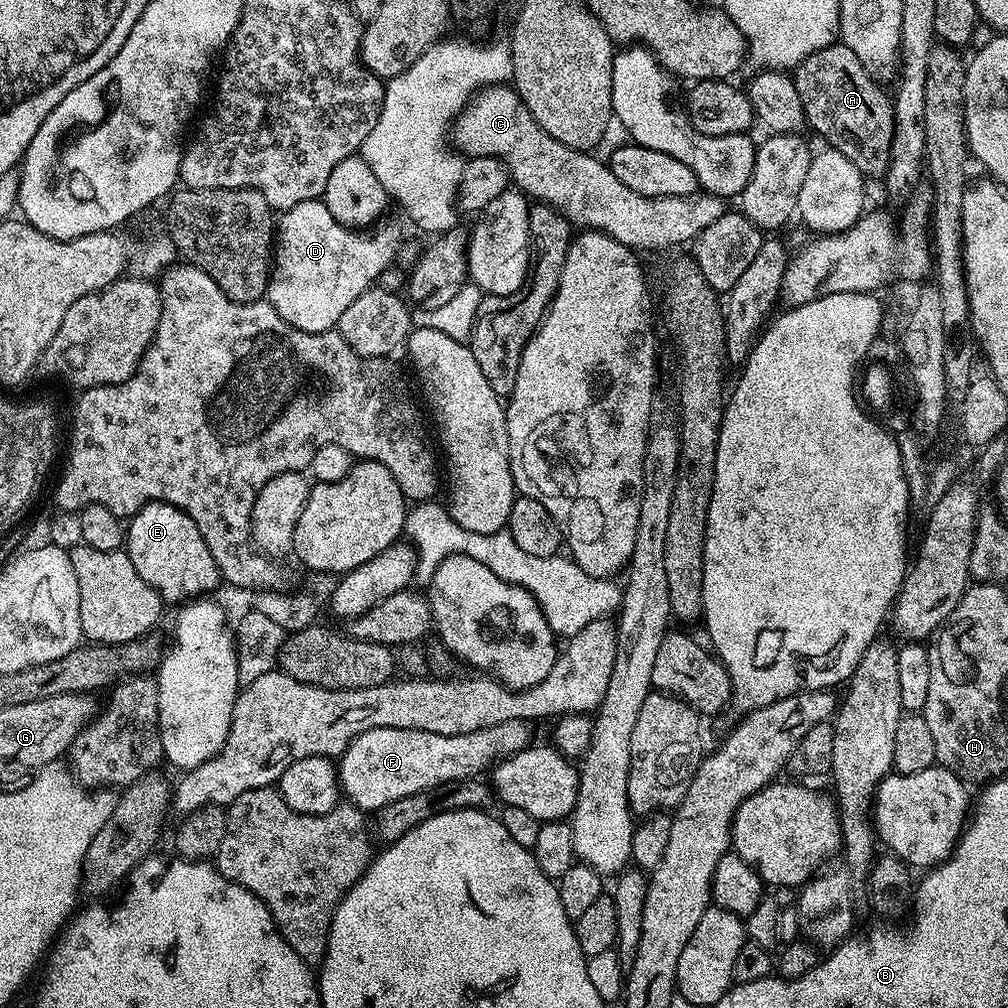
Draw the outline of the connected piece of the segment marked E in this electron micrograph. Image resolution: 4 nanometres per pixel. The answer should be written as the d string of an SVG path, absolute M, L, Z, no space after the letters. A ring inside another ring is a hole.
M155 500L142 506L142 510L135 512L127 521L126 551L130 562L134 562L134 570L142 574L142 582L150 582L160 599L169 605L180 606L185 602L207 597L216 587L221 587L222 577L214 562L214 554L210 554L206 538L202 538L198 526L194 526L194 518L190 518L190 514L178 510L178 506L168 504L164 500Z

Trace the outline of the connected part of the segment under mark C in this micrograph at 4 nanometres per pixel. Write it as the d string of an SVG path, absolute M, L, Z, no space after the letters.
M500 82L489 83L487 88L481 88L465 103L464 108L457 115L450 128L451 139L456 139L455 147L465 157L495 156L503 162L511 183L533 201L549 204L557 208L568 223L580 230L605 232L610 238L622 242L622 246L633 250L645 248L650 252L654 248L676 248L679 244L687 245L695 241L706 226L718 222L726 211L726 200L723 196L709 196L697 194L695 196L643 196L630 186L626 186L618 178L614 178L611 167L600 160L595 160L588 152L578 152L574 148L567 148L562 142L550 138L542 126L526 110L522 98L515 88L505 86Z

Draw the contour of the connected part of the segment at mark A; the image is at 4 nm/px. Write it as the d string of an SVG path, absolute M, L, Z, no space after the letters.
M833 42L825 46L817 47L814 54L810 54L794 69L794 79L798 98L802 98L802 110L804 119L809 129L813 128L825 141L827 147L838 150L858 166L858 170L866 178L883 177L890 162L890 146L894 138L894 110L892 109L892 96L884 93L879 83L866 74L862 62L854 50L850 50L845 44Z

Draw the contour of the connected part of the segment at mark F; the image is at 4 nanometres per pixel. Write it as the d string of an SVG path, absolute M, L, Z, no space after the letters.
M511 720L500 722L498 726L490 726L482 730L474 730L470 734L430 734L426 730L402 730L401 728L375 728L358 734L338 757L340 773L340 791L343 799L353 808L359 808L365 814L375 813L377 808L390 802L398 802L398 798L406 798L406 794L418 794L418 790L430 790L434 786L442 786L446 782L470 780L487 773L501 758L518 754L529 747L532 736L529 721Z

